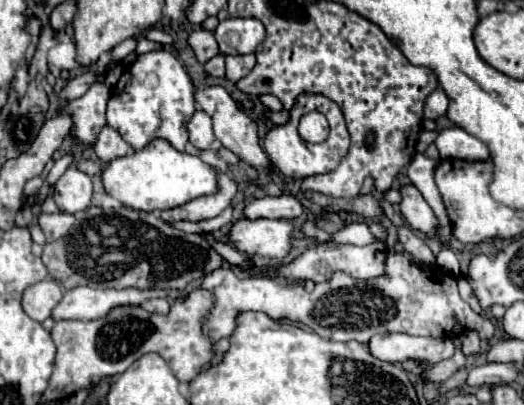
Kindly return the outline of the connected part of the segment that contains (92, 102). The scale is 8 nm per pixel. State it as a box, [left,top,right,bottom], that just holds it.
[59,84,109,146]

